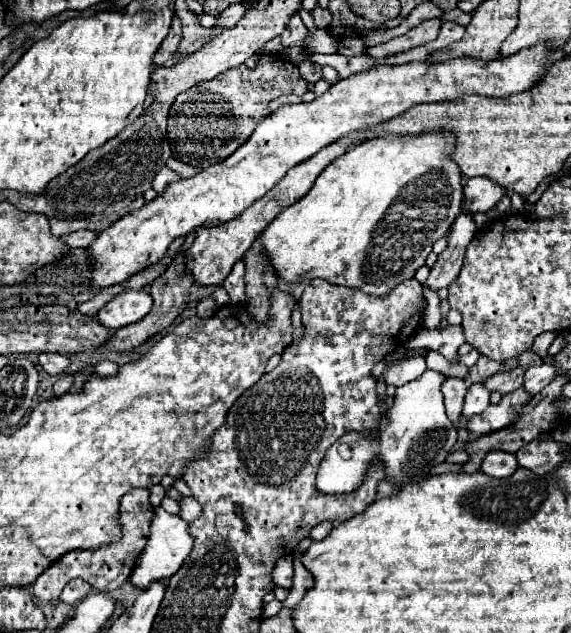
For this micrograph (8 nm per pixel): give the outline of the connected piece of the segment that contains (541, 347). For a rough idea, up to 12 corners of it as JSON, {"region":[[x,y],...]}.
{"region":[[541,333],[535,337],[531,349],[539,357],[547,349],[555,339],[555,333]]}

